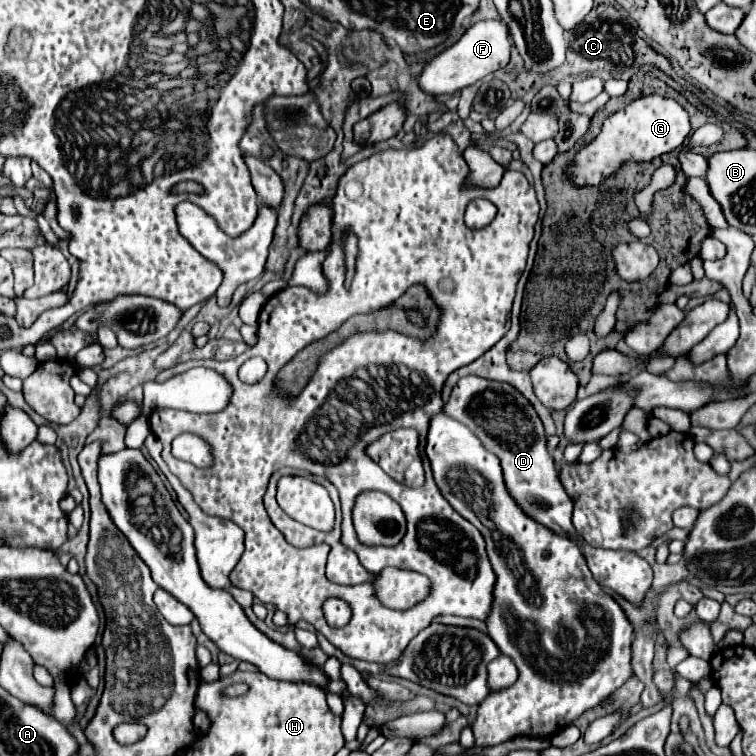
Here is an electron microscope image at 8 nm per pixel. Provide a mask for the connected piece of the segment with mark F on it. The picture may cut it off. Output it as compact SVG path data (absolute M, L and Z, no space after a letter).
M488 19L488 21L478 21L474 23L458 43L436 55L422 71L420 75L420 87L430 93L430 95L444 95L444 93L456 93L462 91L464 87L480 81L482 77L502 69L510 61L510 51L512 51L512 39L510 39L510 29L502 19Z

